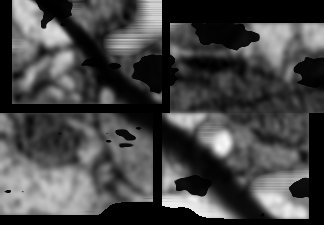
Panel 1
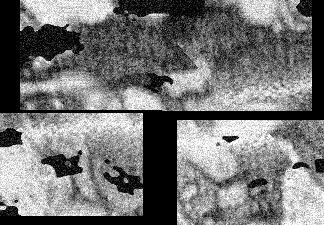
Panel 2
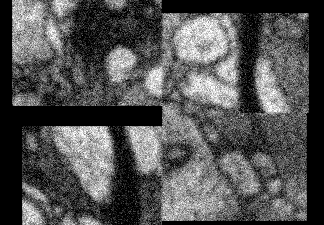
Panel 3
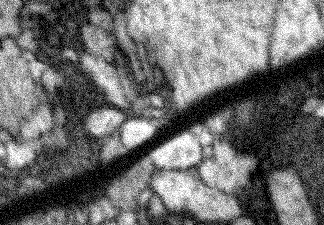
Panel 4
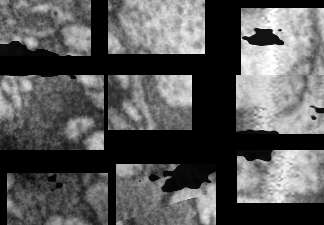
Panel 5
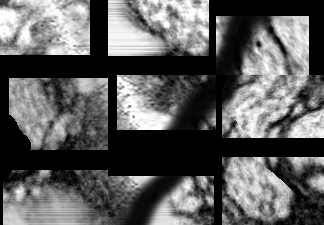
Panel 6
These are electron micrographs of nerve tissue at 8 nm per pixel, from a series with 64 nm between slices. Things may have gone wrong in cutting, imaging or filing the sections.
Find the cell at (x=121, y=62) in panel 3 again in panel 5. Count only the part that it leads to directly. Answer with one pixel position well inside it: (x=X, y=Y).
(x=75, y=126)

